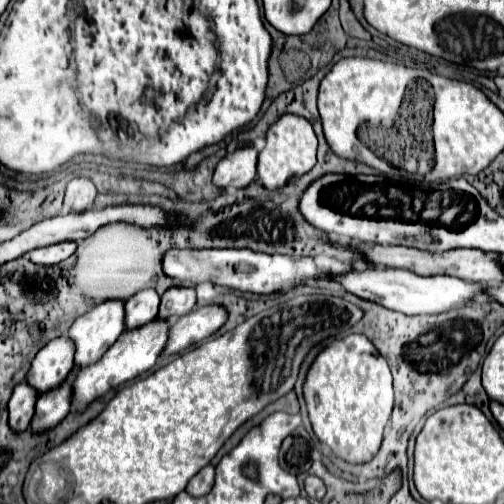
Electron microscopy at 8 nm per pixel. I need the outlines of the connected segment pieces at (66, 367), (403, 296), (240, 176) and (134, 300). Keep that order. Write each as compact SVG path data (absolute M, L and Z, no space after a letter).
M68 336L50 340L34 358L26 382L36 388L38 394L56 388L66 380L74 366L74 348Z
M366 268L366 270L348 270L332 276L330 282L340 284L346 292L376 302L384 308L404 312L404 314L440 314L452 310L456 304L468 302L474 296L482 294L484 286L466 284L460 278L452 276L418 276L416 272L404 268Z
M244 146L226 154L214 170L214 184L220 188L248 186L256 176L256 158L258 152L254 146Z
M140 290L136 296L126 300L126 328L138 328L158 316L160 296L156 290Z

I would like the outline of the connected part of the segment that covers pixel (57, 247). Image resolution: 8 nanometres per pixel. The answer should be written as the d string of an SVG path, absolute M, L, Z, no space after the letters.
M58 242L52 246L44 246L44 248L36 248L32 252L28 252L28 258L34 264L42 264L42 266L52 266L58 264L66 258L70 258L76 252L78 244L76 242Z

